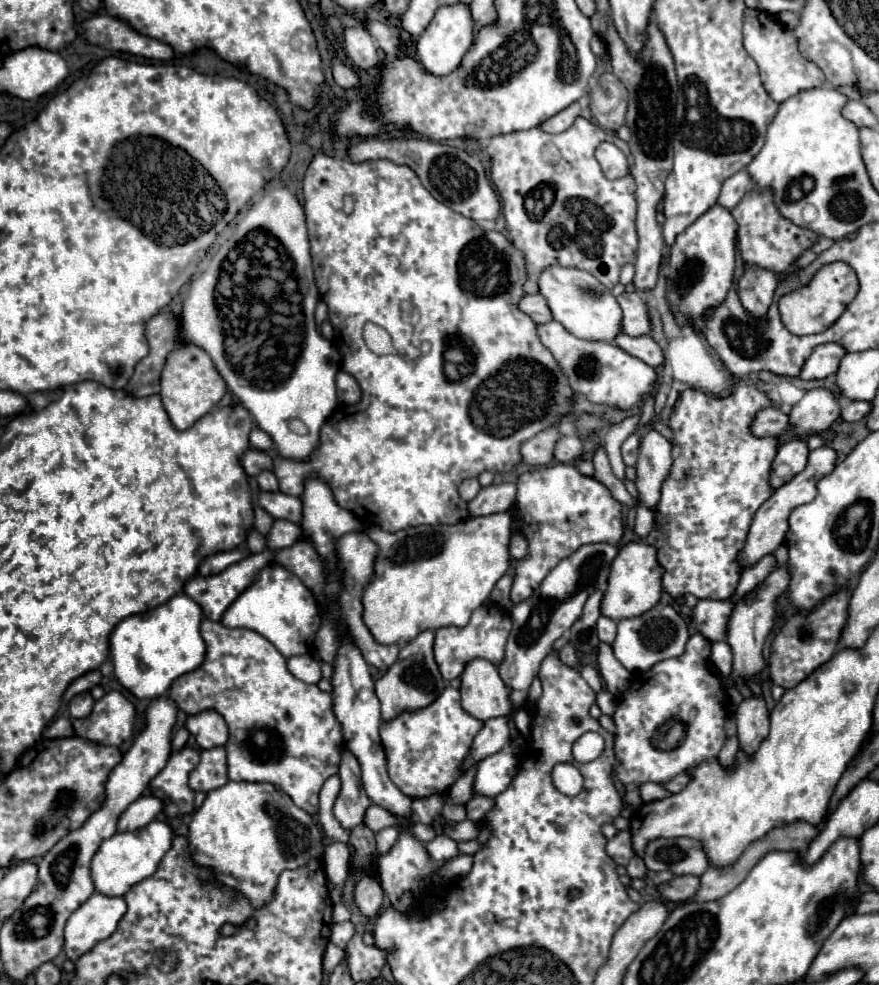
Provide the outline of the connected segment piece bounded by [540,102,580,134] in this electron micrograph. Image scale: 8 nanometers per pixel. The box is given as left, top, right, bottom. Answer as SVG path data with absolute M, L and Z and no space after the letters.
M574 102L574 104L570 104L568 108L564 108L562 112L558 112L556 116L548 118L546 122L542 122L542 124L540 124L540 130L552 132L552 134L564 132L566 128L570 128L570 124L572 124L578 116L580 116L580 104Z

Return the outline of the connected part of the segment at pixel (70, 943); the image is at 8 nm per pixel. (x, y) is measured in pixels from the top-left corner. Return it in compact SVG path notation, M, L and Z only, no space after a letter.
M92 894L68 920L64 932L64 952L76 962L94 948L96 942L108 938L126 912L124 898L108 898Z

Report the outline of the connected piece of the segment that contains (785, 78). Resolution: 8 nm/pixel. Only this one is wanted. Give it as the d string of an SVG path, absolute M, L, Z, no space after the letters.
M750 8L746 10L746 14L744 14L744 48L760 68L760 78L762 78L766 92L778 104L804 90L820 88L826 84L822 70L812 60L806 60L800 54L798 38L794 36L794 32L790 28L782 26L782 22L768 12L750 10Z

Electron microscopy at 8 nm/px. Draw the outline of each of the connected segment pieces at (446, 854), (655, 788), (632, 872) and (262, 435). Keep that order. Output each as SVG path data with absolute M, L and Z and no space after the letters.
M436 836L434 840L426 842L424 848L426 848L426 852L428 852L432 862L446 862L446 860L458 856L456 842L450 840L448 836Z
M652 782L642 784L642 788L640 788L640 796L642 796L642 800L644 800L644 802L660 800L662 796L668 796L668 794L670 794L670 792L666 792L660 784L652 784Z
M634 856L634 858L630 860L630 864L626 866L626 870L628 870L628 876L630 876L630 878L642 878L644 872L646 872L646 866L644 866L642 858Z
M254 426L250 432L250 446L256 450L262 450L262 452L268 452L268 450L272 450L272 440L266 432L262 432L258 426Z

